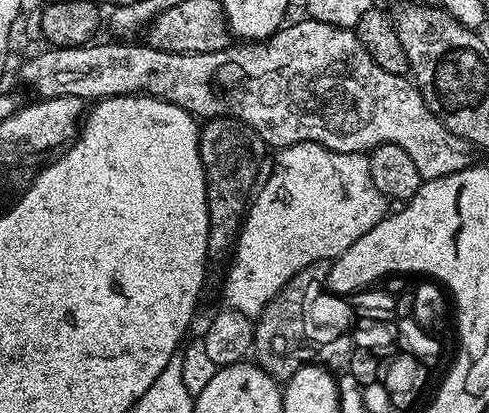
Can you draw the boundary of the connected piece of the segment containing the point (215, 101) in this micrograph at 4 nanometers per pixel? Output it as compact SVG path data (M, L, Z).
M302 18L296 24L288 23L286 26L268 36L265 42L235 42L226 48L216 52L206 52L205 54L189 54L188 52L166 52L151 48L145 42L139 44L123 44L127 42L115 42L119 44L99 44L92 42L82 44L80 48L53 48L48 47L47 52L39 52L36 56L31 56L19 68L19 76L35 91L36 97L48 100L49 98L81 98L85 102L98 102L104 100L106 96L128 96L130 94L146 94L155 96L158 100L167 100L171 104L181 106L186 112L190 112L196 118L234 118L247 124L263 140L264 145L278 150L288 148L301 142L313 142L325 146L334 152L361 152L370 153L372 148L382 144L396 144L413 158L417 166L419 175L424 180L436 180L442 176L448 176L454 172L459 172L463 168L472 167L471 152L473 145L458 137L457 134L451 133L434 114L429 110L427 103L423 101L423 95L415 87L414 83L407 76L398 76L389 74L389 70L381 70L373 58L369 58L369 50L361 46L361 42L356 38L354 31L349 28L338 28L329 26L325 22L317 22L310 18Z

